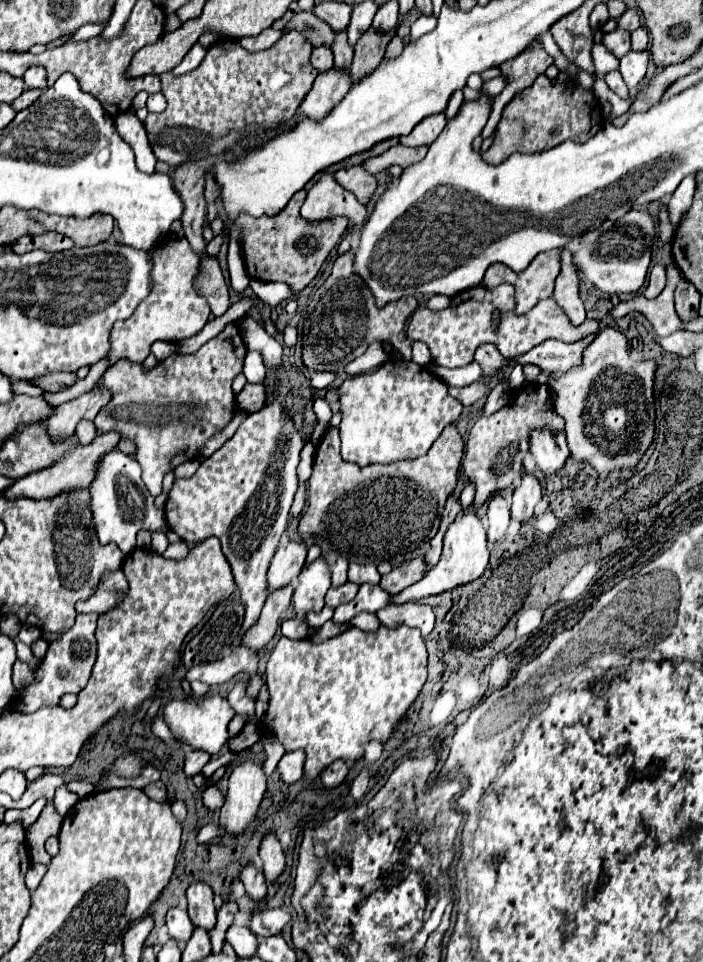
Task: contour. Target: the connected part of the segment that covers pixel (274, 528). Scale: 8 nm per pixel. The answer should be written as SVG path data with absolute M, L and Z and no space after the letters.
M272 392L264 408L244 418L236 434L216 450L208 460L202 460L190 478L176 478L164 506L164 516L172 532L186 544L204 542L216 536L222 552L232 568L234 582L246 606L242 634L252 628L266 598L266 570L284 534L288 512L298 488L296 466L304 438L294 430L294 422L278 392Z

